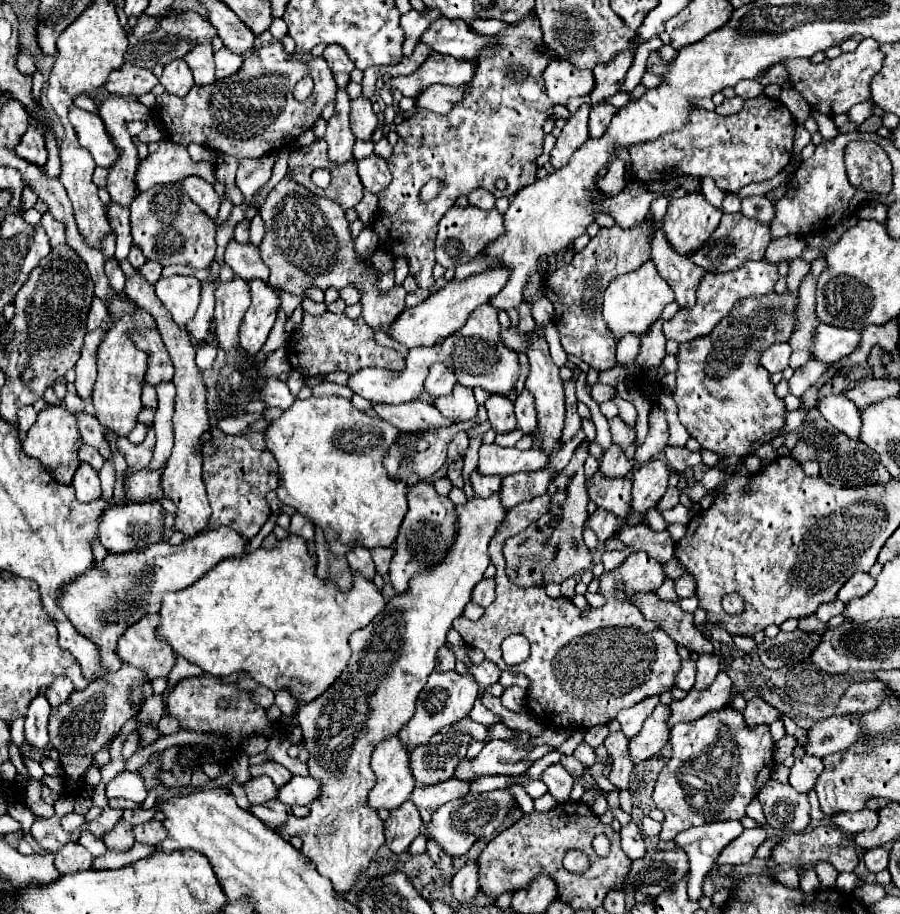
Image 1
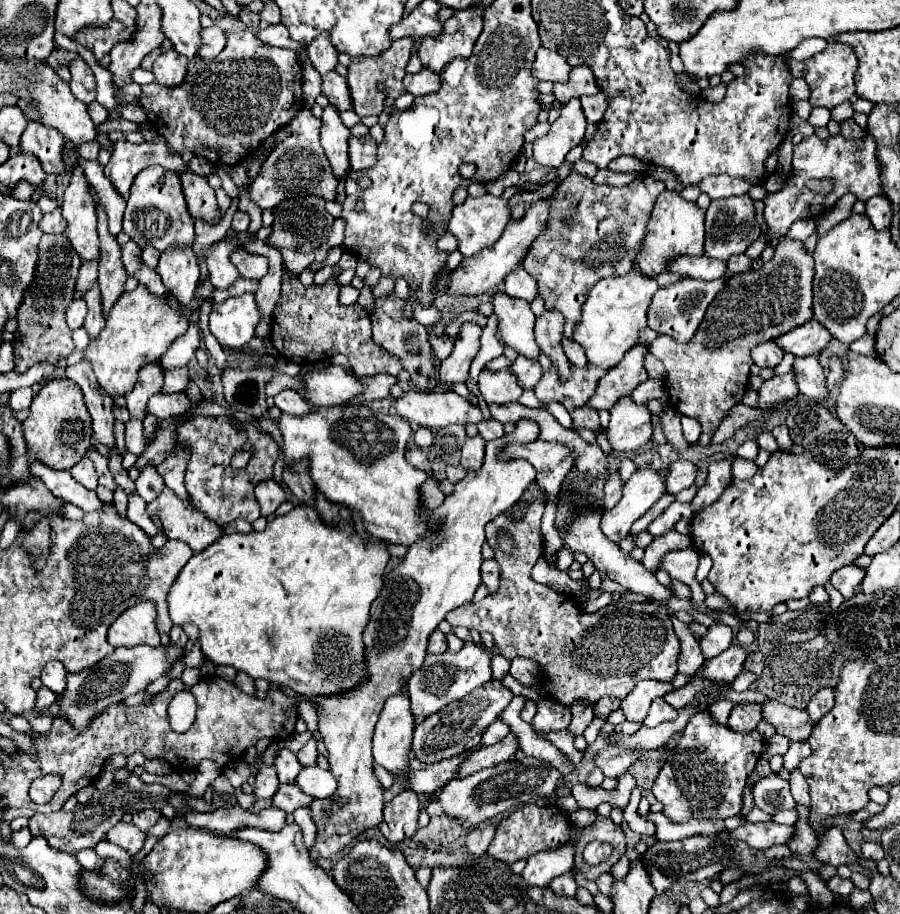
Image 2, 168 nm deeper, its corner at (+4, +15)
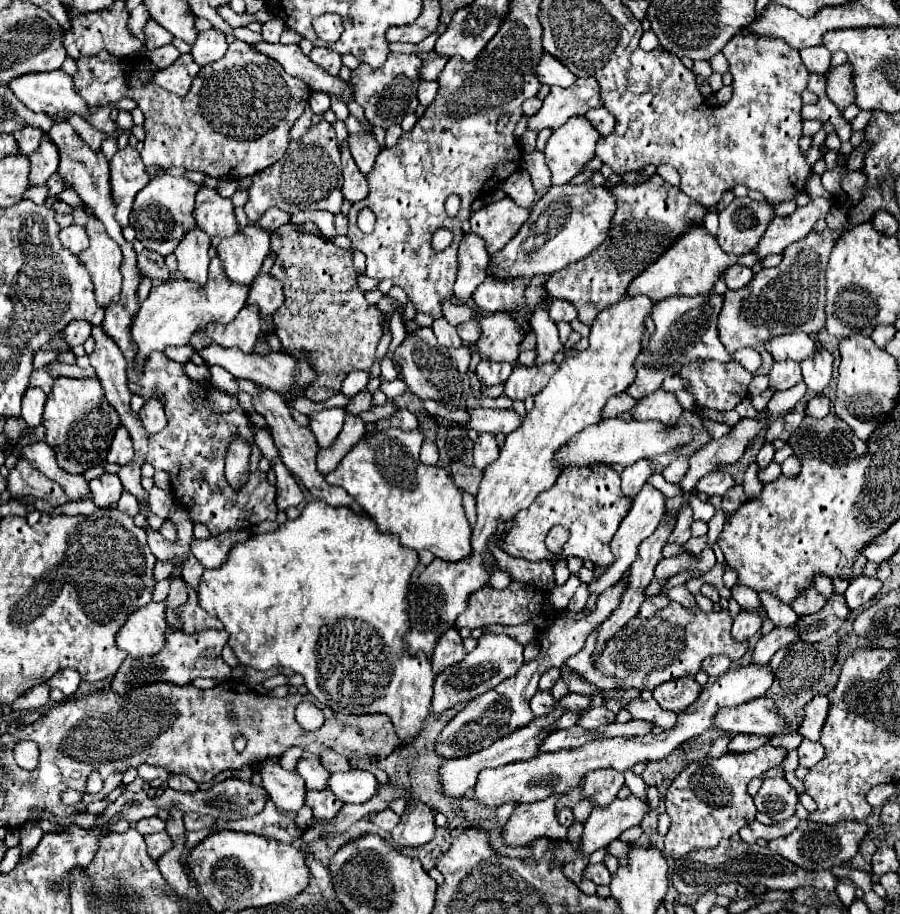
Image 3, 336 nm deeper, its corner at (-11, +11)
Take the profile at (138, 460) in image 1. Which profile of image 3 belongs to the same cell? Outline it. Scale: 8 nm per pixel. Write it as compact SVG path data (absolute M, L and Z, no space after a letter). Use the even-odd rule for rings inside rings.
M192 555L184 562L182 576L184 580L195 590L198 590L199 581L203 575L204 567Z

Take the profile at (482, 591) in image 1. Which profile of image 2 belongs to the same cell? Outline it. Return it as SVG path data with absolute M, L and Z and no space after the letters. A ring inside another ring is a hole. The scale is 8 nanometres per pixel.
M484 560L482 564L482 584L488 586L488 590L494 594L498 590L498 580L500 580L500 568L496 560Z

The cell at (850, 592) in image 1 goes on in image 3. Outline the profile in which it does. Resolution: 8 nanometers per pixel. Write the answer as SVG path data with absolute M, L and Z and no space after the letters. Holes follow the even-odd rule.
M867 576L853 578L851 584L849 584L849 588L845 590L847 606L851 610L853 608L859 608L867 600L871 600L879 590L881 590L881 580L877 580L877 578L867 578Z

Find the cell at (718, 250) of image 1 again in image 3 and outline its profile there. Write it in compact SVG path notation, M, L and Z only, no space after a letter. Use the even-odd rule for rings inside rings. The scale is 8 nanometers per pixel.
M749 196L735 198L723 212L719 212L719 246L735 256L751 252L773 216L773 206L767 202L755 202Z

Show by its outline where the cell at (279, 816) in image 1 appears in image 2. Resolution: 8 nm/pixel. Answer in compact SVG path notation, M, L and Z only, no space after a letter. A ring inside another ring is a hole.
M280 784L278 792L272 796L272 806L292 814L300 806L310 806L312 800L312 796L306 796L300 788L294 788L294 784Z

